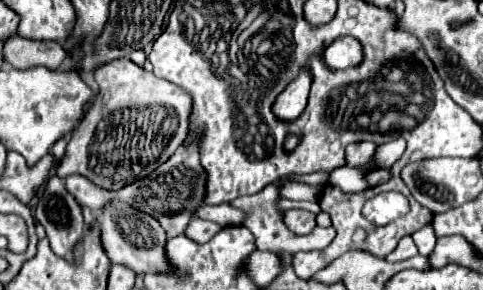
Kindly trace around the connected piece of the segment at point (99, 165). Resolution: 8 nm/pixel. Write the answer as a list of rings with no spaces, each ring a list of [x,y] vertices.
[[[128,57],[100,65],[94,71],[94,79],[98,83],[98,93],[74,131],[56,175],[60,179],[82,175],[102,189],[116,191],[150,175],[182,145],[180,127],[186,137],[190,95],[178,89],[178,85],[144,71]]]

